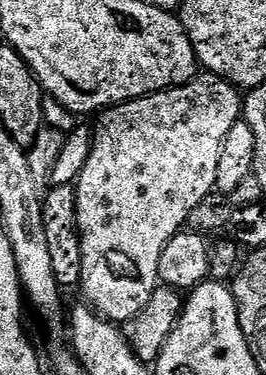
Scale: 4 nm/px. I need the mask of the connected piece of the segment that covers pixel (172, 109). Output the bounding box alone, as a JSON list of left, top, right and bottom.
[75,73,243,325]

